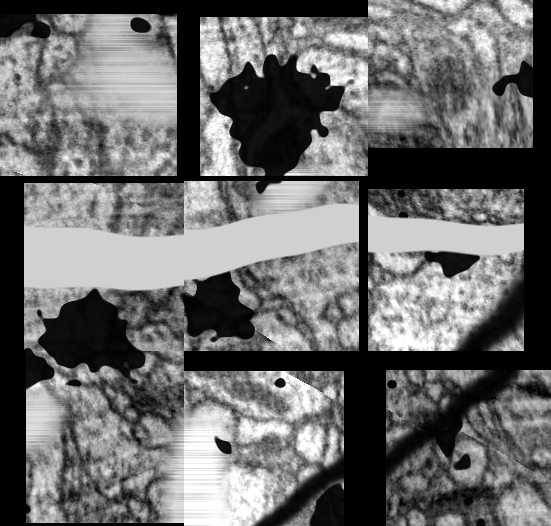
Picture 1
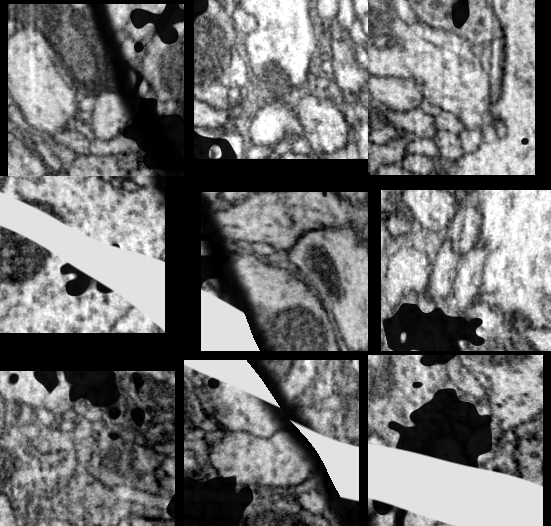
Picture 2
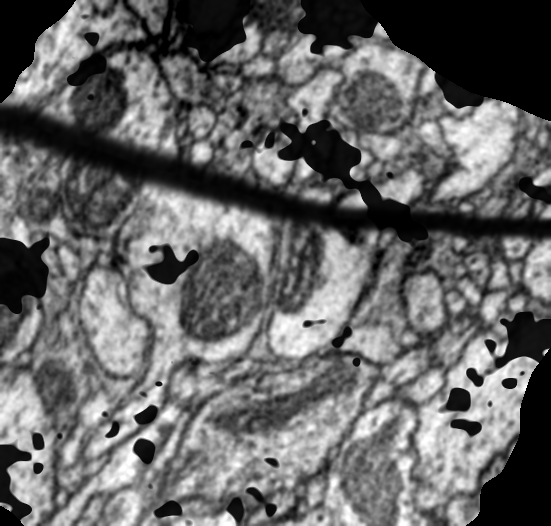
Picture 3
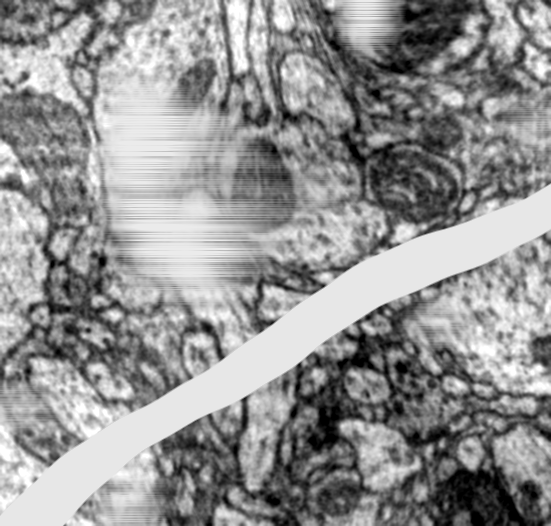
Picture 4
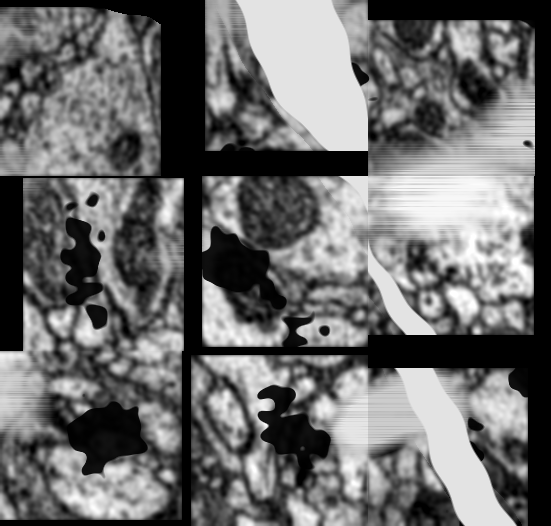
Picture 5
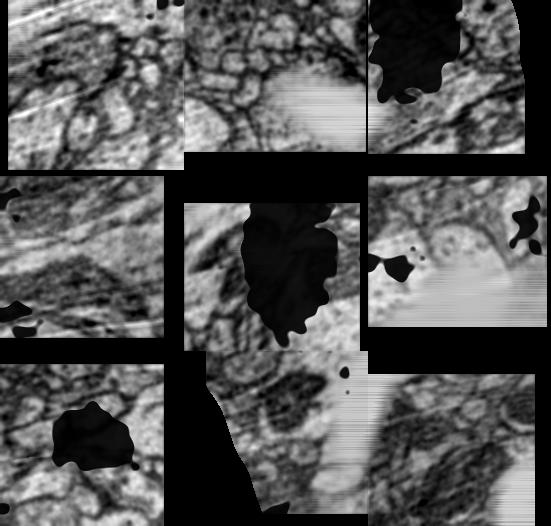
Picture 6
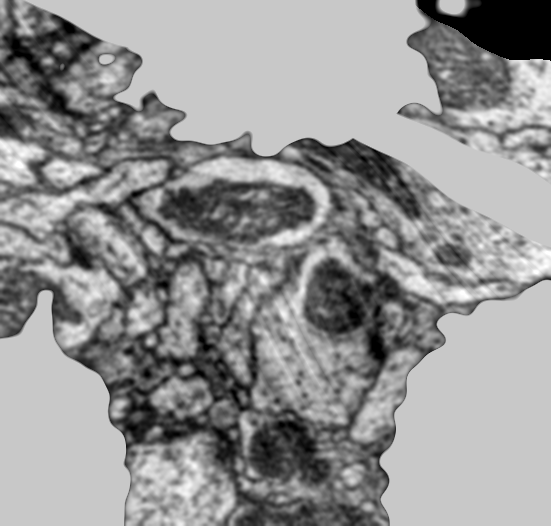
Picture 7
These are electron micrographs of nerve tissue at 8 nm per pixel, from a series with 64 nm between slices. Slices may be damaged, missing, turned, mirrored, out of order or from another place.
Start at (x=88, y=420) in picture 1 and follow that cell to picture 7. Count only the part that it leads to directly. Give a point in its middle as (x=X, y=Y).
(x=113, y=70)

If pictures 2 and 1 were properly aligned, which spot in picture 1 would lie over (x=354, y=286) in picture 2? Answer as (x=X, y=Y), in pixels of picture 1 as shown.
(x=194, y=221)

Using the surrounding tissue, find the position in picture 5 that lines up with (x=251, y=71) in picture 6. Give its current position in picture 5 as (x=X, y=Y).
(x=440, y=289)

